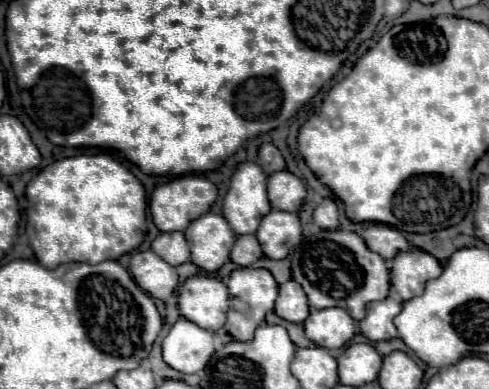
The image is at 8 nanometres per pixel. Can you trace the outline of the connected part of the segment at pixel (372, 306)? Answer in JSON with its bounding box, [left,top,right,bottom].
[359,296,403,342]

